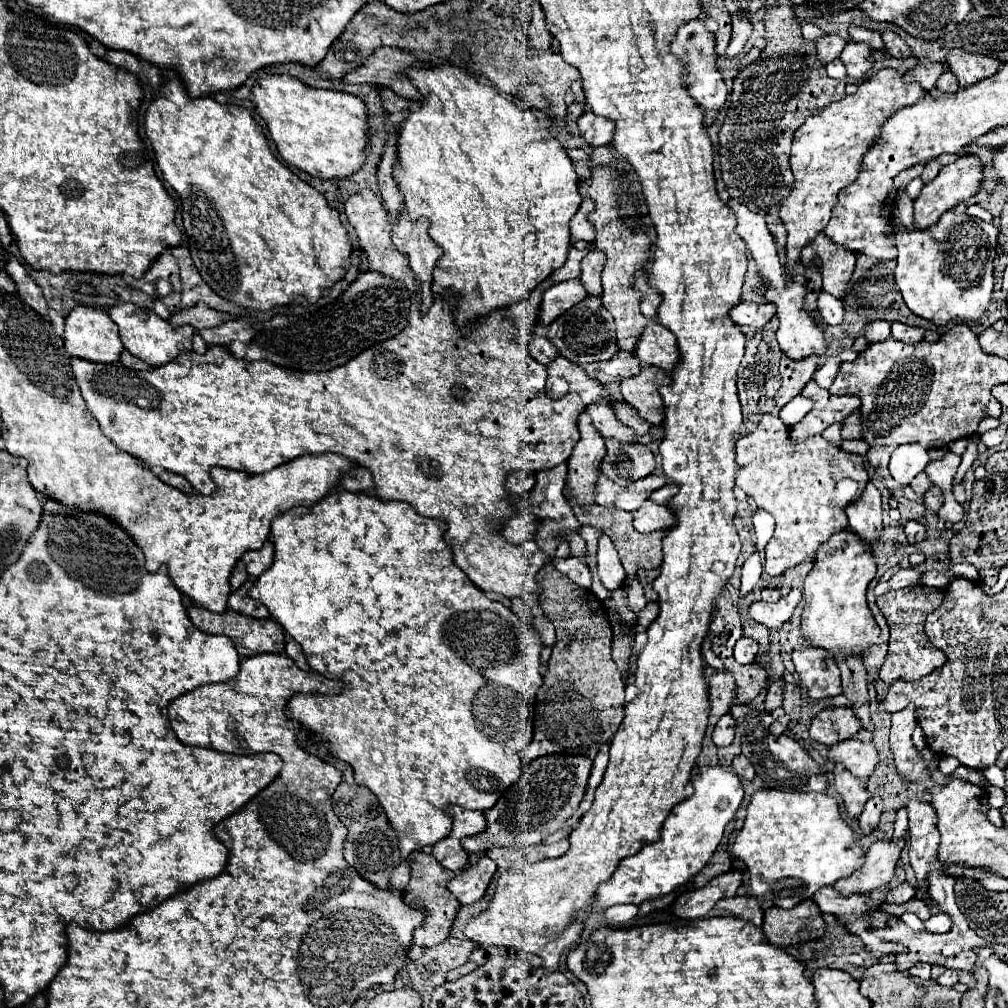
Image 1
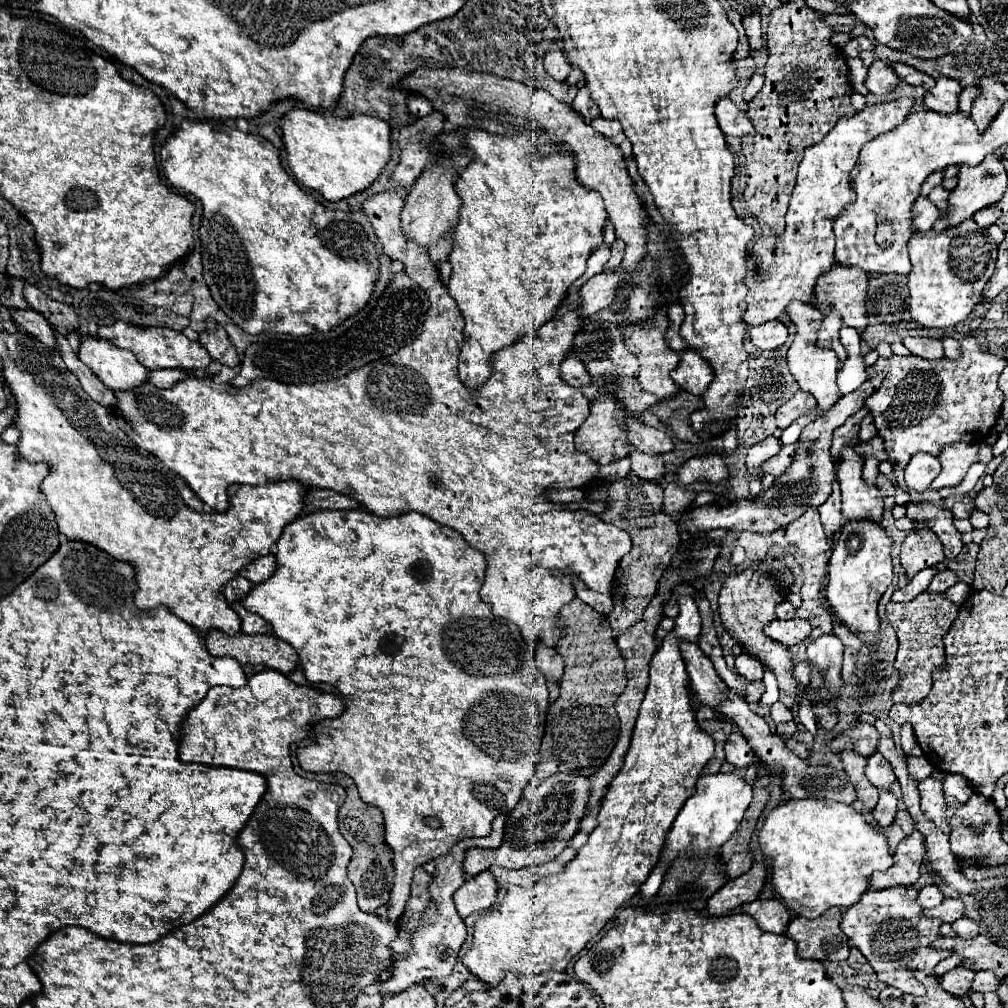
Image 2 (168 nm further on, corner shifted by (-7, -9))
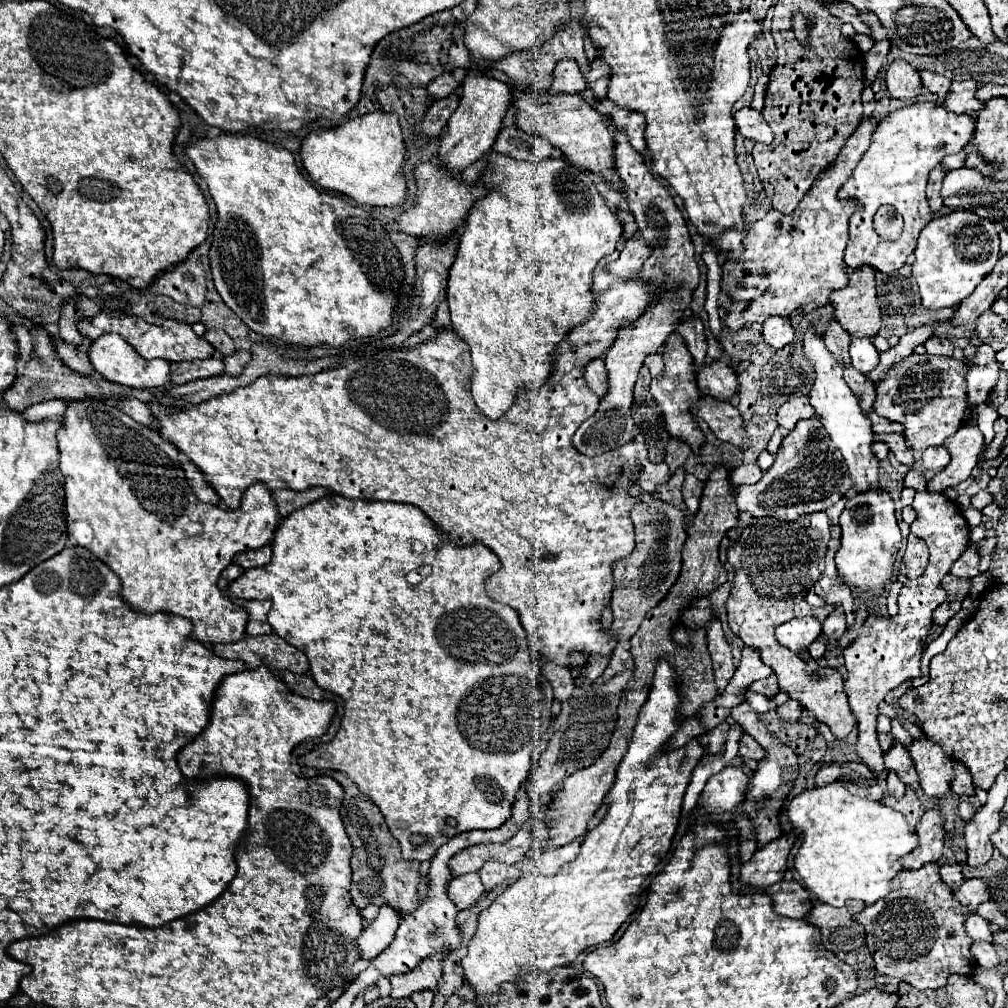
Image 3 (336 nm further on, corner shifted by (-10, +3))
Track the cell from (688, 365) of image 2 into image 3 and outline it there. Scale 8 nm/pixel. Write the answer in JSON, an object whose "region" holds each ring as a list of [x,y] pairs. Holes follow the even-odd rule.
{"region":[[[714,362],[698,372],[698,388],[702,396],[730,402],[738,392],[738,378],[732,366],[724,362]]]}

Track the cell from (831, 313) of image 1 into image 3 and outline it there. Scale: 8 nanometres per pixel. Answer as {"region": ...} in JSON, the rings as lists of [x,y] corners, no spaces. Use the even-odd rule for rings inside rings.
{"region":[[[854,338],[850,344],[850,358],[852,366],[862,374],[870,374],[880,362],[880,354],[870,338]]]}

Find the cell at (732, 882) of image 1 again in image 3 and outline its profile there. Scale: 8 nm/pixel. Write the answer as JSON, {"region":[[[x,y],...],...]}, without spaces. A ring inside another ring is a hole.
{"region":[[[784,834],[778,840],[766,844],[764,848],[756,850],[752,860],[748,860],[742,866],[740,882],[750,886],[772,886],[784,878],[784,872],[788,868],[786,860],[790,854],[790,848],[794,846],[796,838],[794,834]]]}

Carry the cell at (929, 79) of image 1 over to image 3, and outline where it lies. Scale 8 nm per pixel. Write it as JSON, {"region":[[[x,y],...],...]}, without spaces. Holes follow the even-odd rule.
{"region":[[[966,80],[966,82],[952,82],[950,94],[946,96],[946,108],[956,114],[970,114],[976,116],[976,112],[982,110],[982,102],[976,98],[976,90],[980,88],[978,82]]]}

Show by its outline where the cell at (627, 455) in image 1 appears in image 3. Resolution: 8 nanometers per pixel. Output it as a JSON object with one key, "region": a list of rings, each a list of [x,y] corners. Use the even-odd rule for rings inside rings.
{"region":[[[642,494],[638,506],[630,514],[636,530],[636,548],[632,554],[620,558],[614,562],[614,594],[612,594],[612,614],[614,614],[614,632],[618,636],[618,644],[614,648],[614,654],[610,658],[610,664],[606,666],[604,674],[592,684],[594,690],[598,690],[604,682],[614,678],[616,674],[624,670],[632,670],[632,656],[630,656],[630,638],[636,634],[636,628],[644,620],[646,612],[654,606],[658,606],[670,592],[670,588],[676,584],[680,570],[682,570],[682,546],[686,542],[686,530],[684,530],[684,514],[674,510],[674,506],[660,502],[656,498],[650,498],[648,494]]]}

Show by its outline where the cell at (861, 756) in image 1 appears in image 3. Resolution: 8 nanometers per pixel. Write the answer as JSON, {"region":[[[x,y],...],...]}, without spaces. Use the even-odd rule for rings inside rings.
{"region":[[[896,744],[888,754],[884,754],[884,762],[886,762],[886,768],[894,770],[904,784],[918,782],[918,772],[916,772],[914,760],[910,758],[908,750],[902,744]]]}

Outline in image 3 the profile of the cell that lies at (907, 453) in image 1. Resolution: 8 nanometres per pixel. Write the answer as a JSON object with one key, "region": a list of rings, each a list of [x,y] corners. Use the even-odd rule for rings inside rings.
{"region":[[[944,446],[926,448],[922,454],[922,464],[924,468],[930,468],[930,470],[942,470],[948,466],[948,462],[950,462],[950,452]]]}

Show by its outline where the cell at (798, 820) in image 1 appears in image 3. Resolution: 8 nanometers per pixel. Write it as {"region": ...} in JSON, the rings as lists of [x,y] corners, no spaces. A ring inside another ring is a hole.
{"region":[[[840,784],[810,788],[792,798],[788,818],[802,840],[794,858],[794,868],[816,896],[816,902],[844,906],[846,900],[874,904],[890,894],[890,882],[902,872],[900,858],[918,846],[916,830],[906,818],[880,802],[870,802],[850,794]]]}

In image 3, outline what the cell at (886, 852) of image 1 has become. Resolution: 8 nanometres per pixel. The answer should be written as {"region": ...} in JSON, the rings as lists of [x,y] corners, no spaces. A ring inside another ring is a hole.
{"region":[[[938,808],[928,810],[918,826],[918,838],[920,844],[916,850],[904,856],[902,866],[906,870],[916,870],[922,868],[928,862],[936,862],[942,856],[944,848],[944,838],[946,838],[946,828],[944,828],[944,816]]]}

